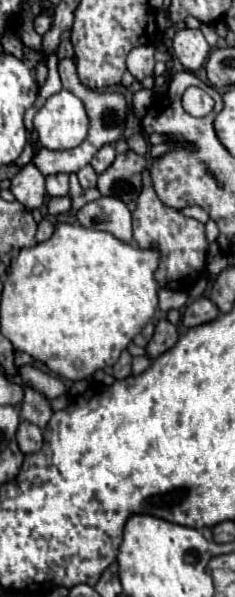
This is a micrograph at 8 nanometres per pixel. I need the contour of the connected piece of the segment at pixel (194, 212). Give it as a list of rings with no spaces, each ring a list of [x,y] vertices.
[[[198,206],[186,207],[181,209],[180,212],[187,217],[195,218],[203,224],[206,224],[208,219],[210,219],[207,212]]]

